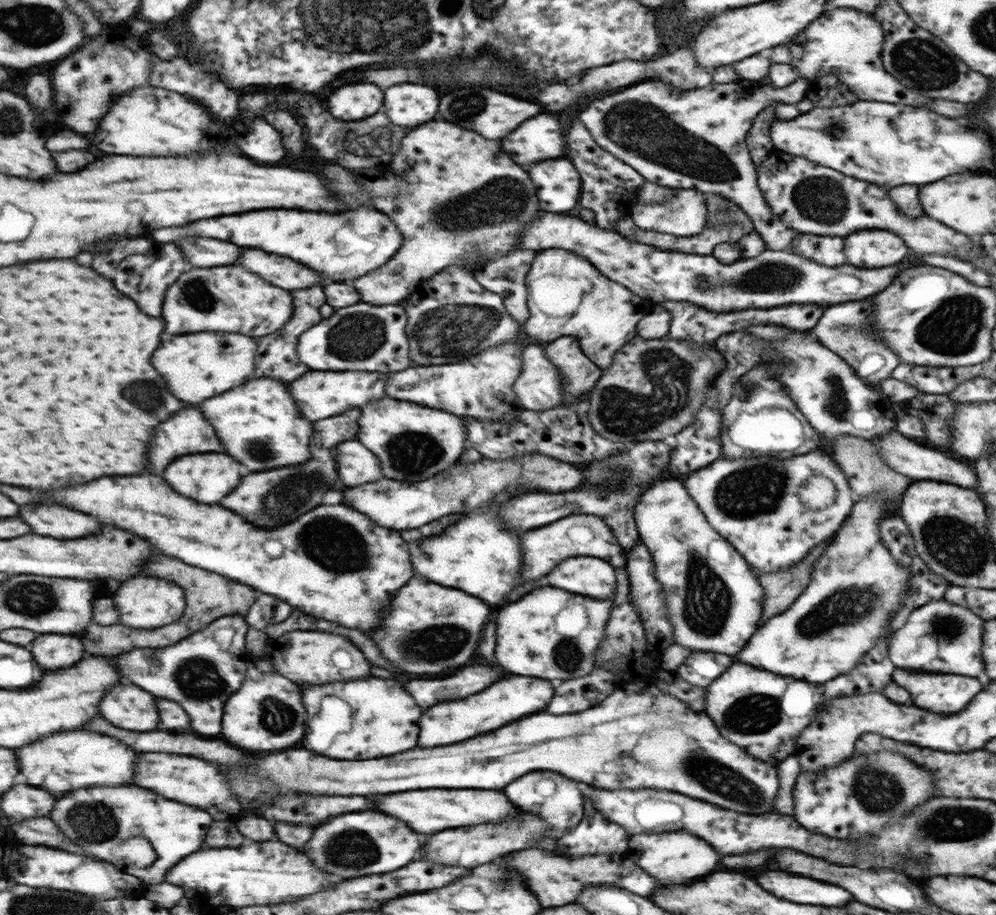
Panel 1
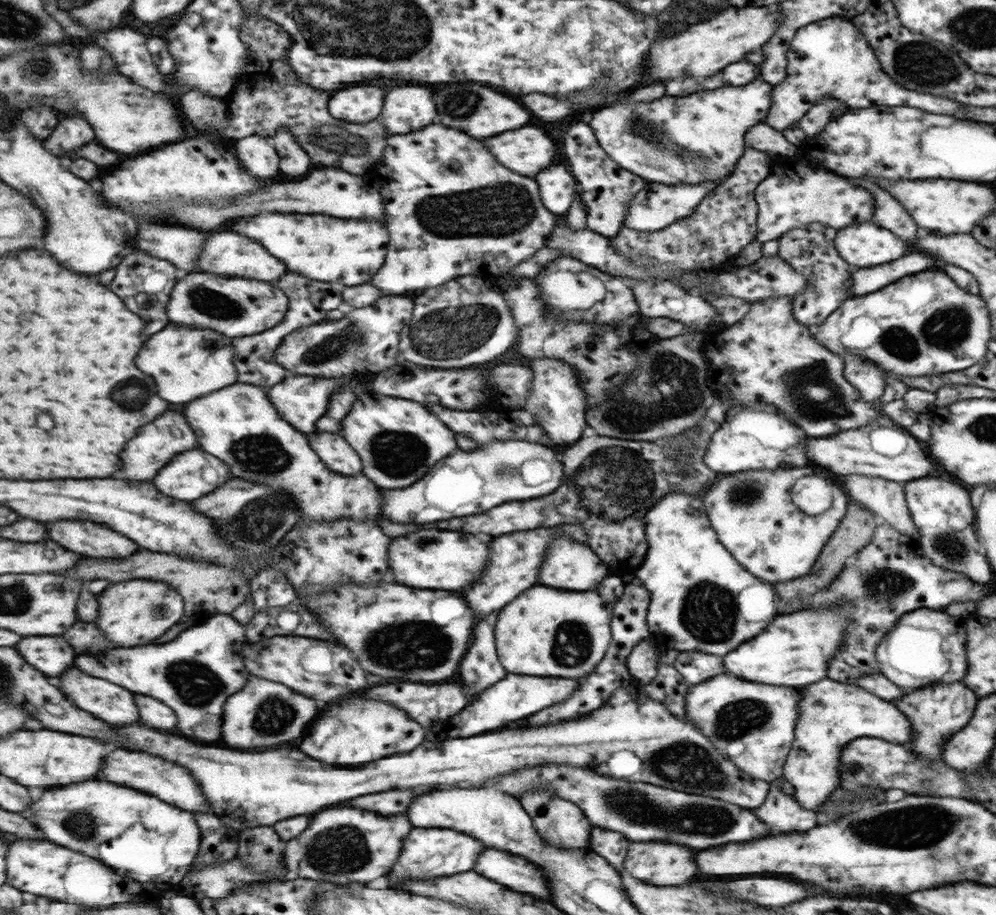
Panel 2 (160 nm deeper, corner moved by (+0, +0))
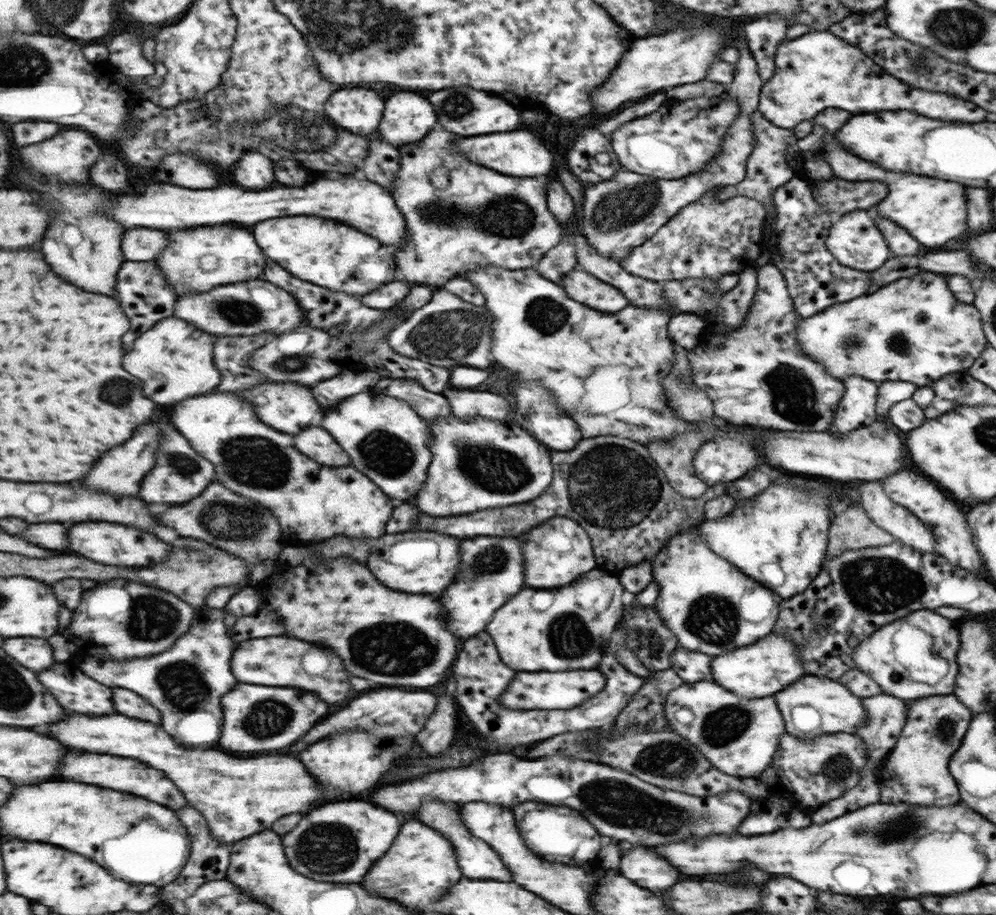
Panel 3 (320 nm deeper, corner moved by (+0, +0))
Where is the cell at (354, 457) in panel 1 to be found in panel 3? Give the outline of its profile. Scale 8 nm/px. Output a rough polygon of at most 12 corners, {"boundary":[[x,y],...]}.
{"boundary":[[323,428],[294,447],[325,466],[349,466],[350,453]]}

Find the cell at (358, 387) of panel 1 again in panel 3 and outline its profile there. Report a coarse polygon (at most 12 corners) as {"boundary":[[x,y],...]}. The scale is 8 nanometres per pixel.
{"boundary":[[269,381],[244,393],[279,432],[299,434],[321,406],[299,384]]}

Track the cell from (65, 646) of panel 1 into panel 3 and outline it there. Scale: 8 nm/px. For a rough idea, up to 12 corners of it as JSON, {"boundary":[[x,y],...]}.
{"boundary":[[11,638],[3,648],[23,666],[45,670],[55,662],[43,638]]}

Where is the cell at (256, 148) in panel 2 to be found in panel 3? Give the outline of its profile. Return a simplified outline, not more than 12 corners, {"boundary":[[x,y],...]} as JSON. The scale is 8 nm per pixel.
{"boundary":[[247,152],[235,180],[249,190],[275,182],[275,164],[259,152]]}

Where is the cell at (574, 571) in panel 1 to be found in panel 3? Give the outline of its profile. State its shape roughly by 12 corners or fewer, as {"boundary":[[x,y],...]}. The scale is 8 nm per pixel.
{"boundary":[[554,516],[527,538],[527,586],[597,568],[585,529]]}

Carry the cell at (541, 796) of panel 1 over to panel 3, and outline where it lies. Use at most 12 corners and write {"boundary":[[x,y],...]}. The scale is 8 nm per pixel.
{"boundary":[[527,801],[514,810],[544,860],[583,864],[600,834],[572,808]]}

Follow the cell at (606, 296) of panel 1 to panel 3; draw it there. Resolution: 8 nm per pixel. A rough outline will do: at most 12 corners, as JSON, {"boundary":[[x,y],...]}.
{"boundary":[[583,269],[557,284],[571,300],[613,314],[629,306],[620,289]]}

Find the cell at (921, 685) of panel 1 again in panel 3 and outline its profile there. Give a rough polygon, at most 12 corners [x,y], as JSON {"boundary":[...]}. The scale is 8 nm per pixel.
{"boundary":[[955,696],[906,701],[883,804],[960,800],[951,755],[973,714]]}

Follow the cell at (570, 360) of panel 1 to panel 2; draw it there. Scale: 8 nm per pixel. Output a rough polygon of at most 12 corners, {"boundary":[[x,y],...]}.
{"boundary":[[529,361],[531,413],[554,444],[588,433],[586,396],[570,364]]}

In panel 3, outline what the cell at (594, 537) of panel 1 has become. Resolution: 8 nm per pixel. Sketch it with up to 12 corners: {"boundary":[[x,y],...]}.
{"boundary":[[517,538],[463,542],[463,566],[437,596],[461,640],[523,588]]}

